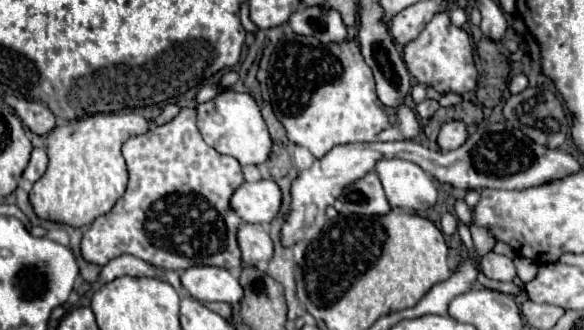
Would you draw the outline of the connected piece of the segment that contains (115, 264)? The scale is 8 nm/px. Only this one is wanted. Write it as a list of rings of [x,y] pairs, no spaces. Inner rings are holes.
[[[124,254],[124,256],[118,256],[118,258],[110,260],[102,268],[102,274],[100,274],[100,278],[104,282],[112,282],[114,278],[120,278],[120,276],[148,276],[148,278],[158,278],[160,272],[152,264],[148,264],[148,262],[144,262],[144,260],[136,258],[136,256]]]

